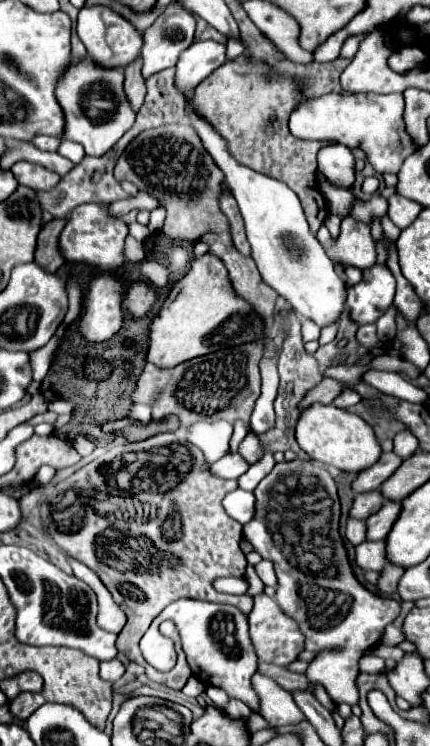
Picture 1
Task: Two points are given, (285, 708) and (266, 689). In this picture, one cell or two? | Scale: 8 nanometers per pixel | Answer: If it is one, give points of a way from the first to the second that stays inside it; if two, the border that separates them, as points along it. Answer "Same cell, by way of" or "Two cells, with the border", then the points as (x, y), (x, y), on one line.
Same cell, by way of (276, 699)

